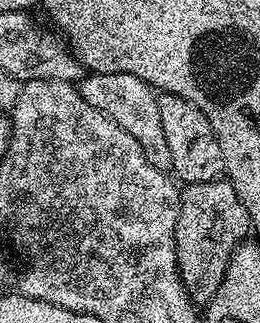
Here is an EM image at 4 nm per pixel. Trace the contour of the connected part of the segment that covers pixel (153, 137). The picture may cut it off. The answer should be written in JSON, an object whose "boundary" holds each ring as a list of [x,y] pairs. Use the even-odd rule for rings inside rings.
{"boundary":[[[106,72],[105,74],[85,73],[78,89],[80,95],[94,108],[98,108],[118,124],[118,128],[126,128],[138,144],[142,144],[142,152],[146,152],[146,160],[154,164],[154,168],[171,171],[170,148],[166,145],[166,135],[162,132],[162,116],[158,116],[157,91],[138,76],[130,76],[122,72]]]}

